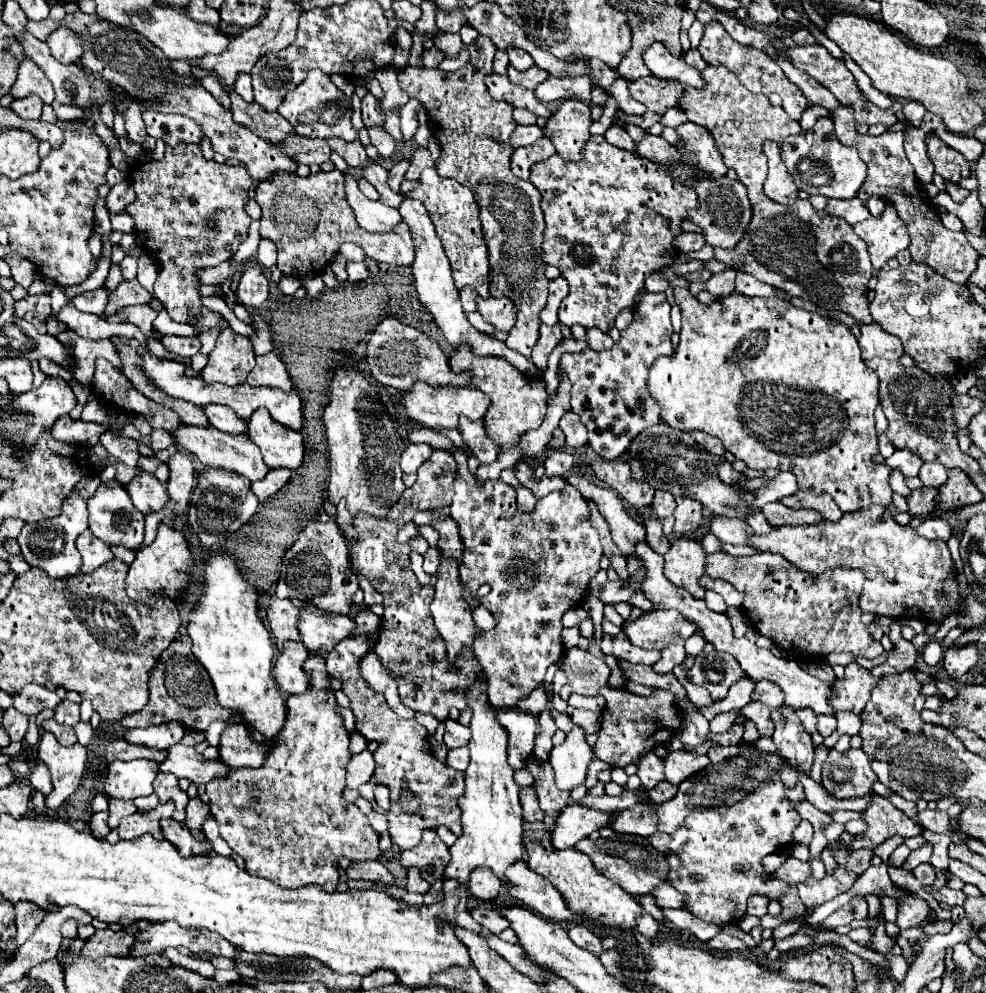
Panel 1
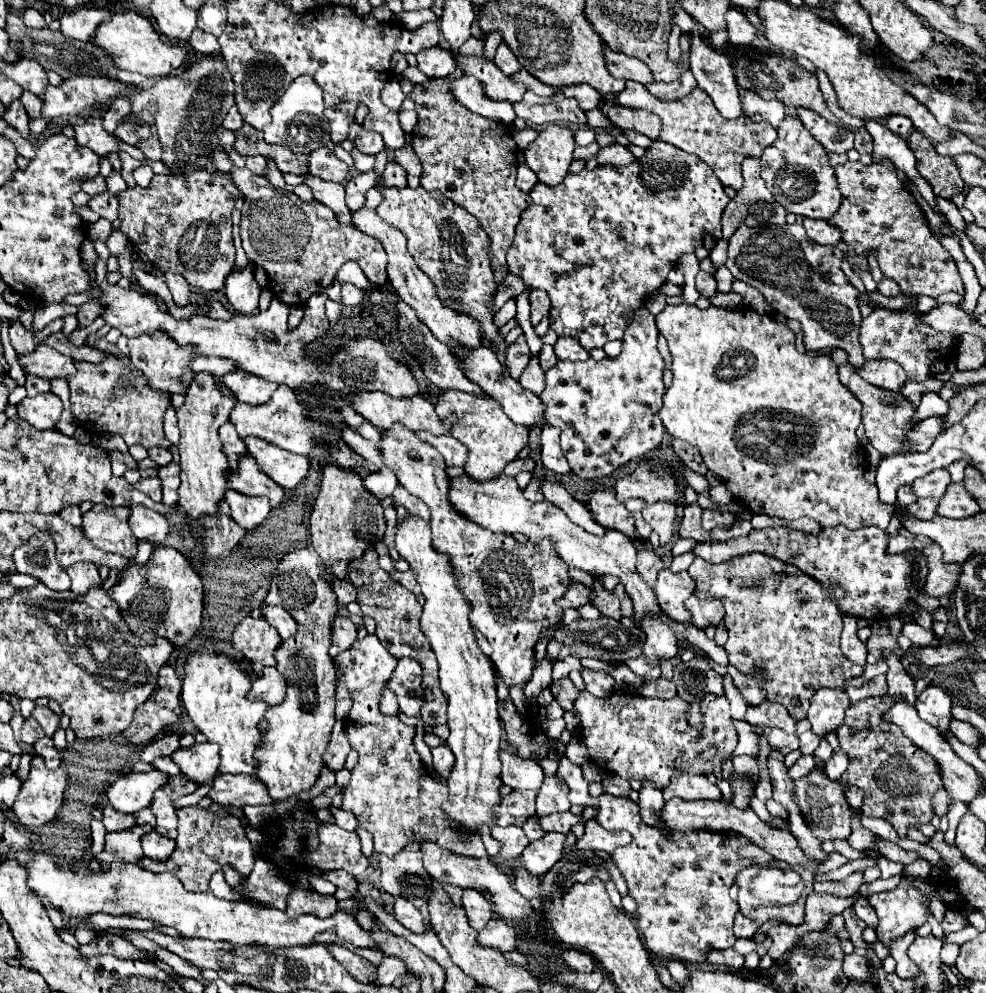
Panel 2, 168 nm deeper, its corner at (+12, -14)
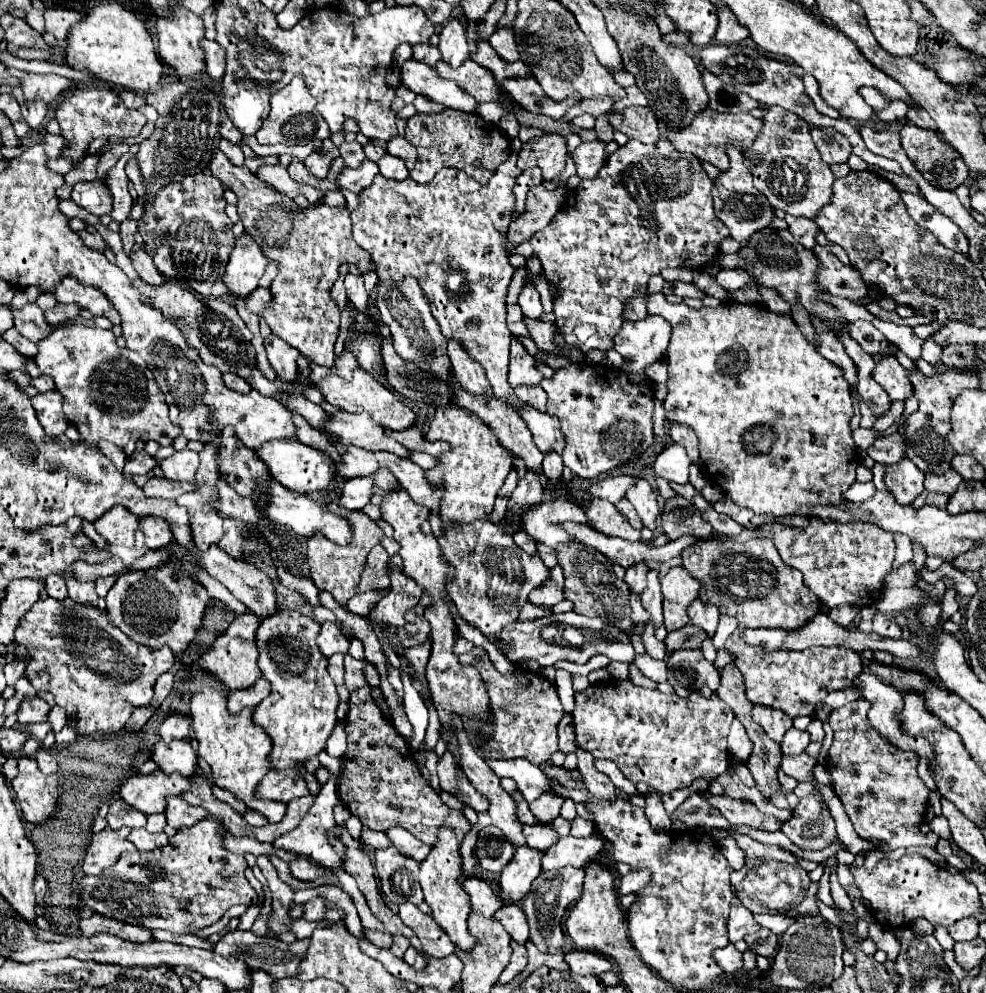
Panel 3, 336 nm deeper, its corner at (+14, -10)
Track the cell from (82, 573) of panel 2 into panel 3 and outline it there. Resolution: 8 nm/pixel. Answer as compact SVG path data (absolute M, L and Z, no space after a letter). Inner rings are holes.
M74 574L66 576L66 586L68 586L68 596L78 602L78 604L98 604L98 594L94 588L94 582L82 582Z

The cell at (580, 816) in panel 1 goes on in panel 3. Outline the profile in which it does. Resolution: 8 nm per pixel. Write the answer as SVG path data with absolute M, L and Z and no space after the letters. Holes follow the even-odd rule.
M520 846L514 854L514 858L504 866L500 876L500 888L502 888L502 902L512 904L522 900L534 882L534 878L542 872L540 860L544 852L534 850L530 846Z

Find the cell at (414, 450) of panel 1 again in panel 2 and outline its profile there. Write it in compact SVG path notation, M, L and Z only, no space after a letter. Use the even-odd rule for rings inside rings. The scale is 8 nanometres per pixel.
M384 468L376 474L368 474L364 478L364 488L368 488L368 492L372 492L372 496L380 496L380 500L390 496L396 486L398 486L398 478L394 476L394 472L390 468Z

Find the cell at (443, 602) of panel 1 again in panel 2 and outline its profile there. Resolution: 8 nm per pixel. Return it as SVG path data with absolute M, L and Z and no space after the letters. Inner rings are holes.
M406 516L404 520L398 522L396 526L396 550L400 554L400 558L404 558L410 564L410 570L416 574L416 580L422 588L422 596L426 598L424 602L424 612L420 618L420 626L422 632L426 634L426 638L430 640L430 646L438 658L438 678L440 678L440 690L448 700L448 728L450 728L450 736L448 736L448 746L452 750L452 754L456 756L452 774L448 778L448 802L442 804L442 810L456 822L470 826L470 828L480 828L480 824L494 824L494 814L492 810L500 804L500 760L498 760L498 752L500 752L500 738L502 738L502 726L500 726L500 718L498 718L498 706L496 706L496 688L494 688L494 676L492 676L492 664L490 658L484 656L480 652L480 648L476 646L474 640L474 628L470 626L468 620L468 612L470 612L470 604L468 598L460 592L460 588L456 588L456 576L454 576L454 568L448 560L448 556L440 556L434 548L432 548L432 540L430 540L430 526L428 522L424 522L418 516Z

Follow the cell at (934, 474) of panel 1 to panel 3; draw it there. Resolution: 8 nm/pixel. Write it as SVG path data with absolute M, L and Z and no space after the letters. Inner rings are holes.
M946 470L942 474L934 474L928 472L926 480L924 480L924 488L930 492L940 492L940 494L954 494L954 488L958 488L958 484L962 482L962 476L954 470Z

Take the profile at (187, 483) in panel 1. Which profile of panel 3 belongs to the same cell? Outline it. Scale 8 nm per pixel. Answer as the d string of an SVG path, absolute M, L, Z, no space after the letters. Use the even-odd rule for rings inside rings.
M180 450L180 452L174 452L170 458L162 460L160 462L160 468L164 472L164 476L168 480L194 480L194 474L198 470L198 464L200 464L200 458L198 458L198 452L192 452L192 450Z

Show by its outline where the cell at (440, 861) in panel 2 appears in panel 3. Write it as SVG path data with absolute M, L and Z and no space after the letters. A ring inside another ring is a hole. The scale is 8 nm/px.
M390 828L390 830L386 830L386 836L394 844L394 848L398 848L398 852L402 852L418 862L422 862L430 854L430 846L424 844L422 840L418 840L416 836L412 836L410 832L406 832L404 828Z

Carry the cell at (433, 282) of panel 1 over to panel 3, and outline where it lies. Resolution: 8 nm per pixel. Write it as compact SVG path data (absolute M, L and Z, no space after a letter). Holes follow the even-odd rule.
M524 404L522 408L516 410L520 414L520 418L526 422L528 430L534 436L534 444L538 444L540 452L558 452L562 454L564 448L564 436L560 432L560 424L556 416L550 416L548 412L540 412L530 404Z

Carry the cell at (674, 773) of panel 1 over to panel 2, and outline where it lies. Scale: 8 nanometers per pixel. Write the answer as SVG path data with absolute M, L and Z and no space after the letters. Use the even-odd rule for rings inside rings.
M678 774L672 778L664 790L664 798L682 798L682 800L722 800L722 794L716 784L706 776L686 776Z

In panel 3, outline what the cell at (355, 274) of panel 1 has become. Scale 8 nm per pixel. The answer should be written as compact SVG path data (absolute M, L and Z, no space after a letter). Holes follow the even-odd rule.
M346 274L344 278L344 286L346 286L346 294L348 294L348 300L362 312L366 312L368 308L368 292L364 290L364 284L362 284L362 276L354 276L354 274Z

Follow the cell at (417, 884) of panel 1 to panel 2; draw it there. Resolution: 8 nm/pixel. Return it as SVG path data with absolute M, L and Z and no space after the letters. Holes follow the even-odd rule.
M396 898L394 916L396 916L396 920L398 920L402 926L406 926L406 928L408 928L410 932L414 932L414 934L424 934L426 930L432 930L430 926L424 924L420 910L418 910L414 904L410 904L408 900L404 900L404 898Z

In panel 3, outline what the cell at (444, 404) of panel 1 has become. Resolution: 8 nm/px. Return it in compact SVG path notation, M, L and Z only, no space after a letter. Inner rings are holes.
M310 364L310 382L320 388L324 398L332 406L338 406L338 408L344 408L346 412L356 412L356 414L368 412L378 424L382 424L386 428L406 430L406 428L412 428L416 424L416 420L418 420L414 410L404 404L402 396L396 390L392 390L390 386L384 386L380 380L376 380L366 370L356 370L354 378L350 382L346 382L336 372L332 372L330 368L324 368L324 366L318 366L318 364Z

